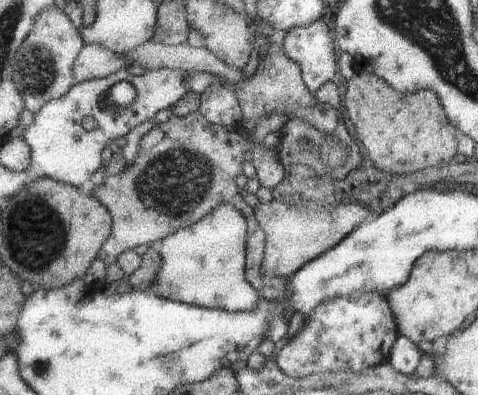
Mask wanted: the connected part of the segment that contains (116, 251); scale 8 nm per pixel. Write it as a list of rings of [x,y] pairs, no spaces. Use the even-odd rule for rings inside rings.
[[[199,111],[186,117],[173,115],[166,123],[157,124],[142,137],[138,156],[132,165],[118,175],[105,174],[98,187],[89,188],[89,192],[111,211],[113,219],[112,233],[104,243],[100,259],[117,265],[118,258],[125,251],[163,241],[177,231],[196,225],[219,205],[230,203],[243,212],[249,223],[247,278],[268,301],[286,303],[286,313],[293,316],[294,309],[288,305],[292,297],[288,278],[262,275],[266,233],[236,185],[244,163],[253,160],[252,149],[253,141],[240,126],[214,125]]]

